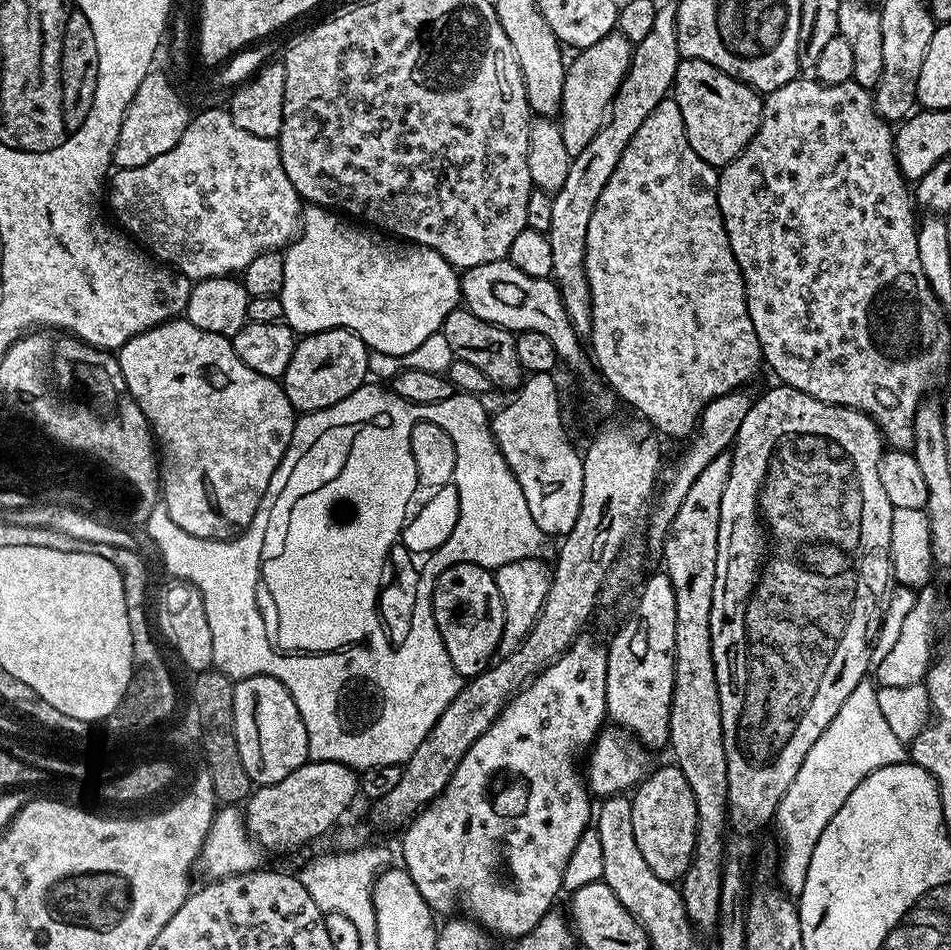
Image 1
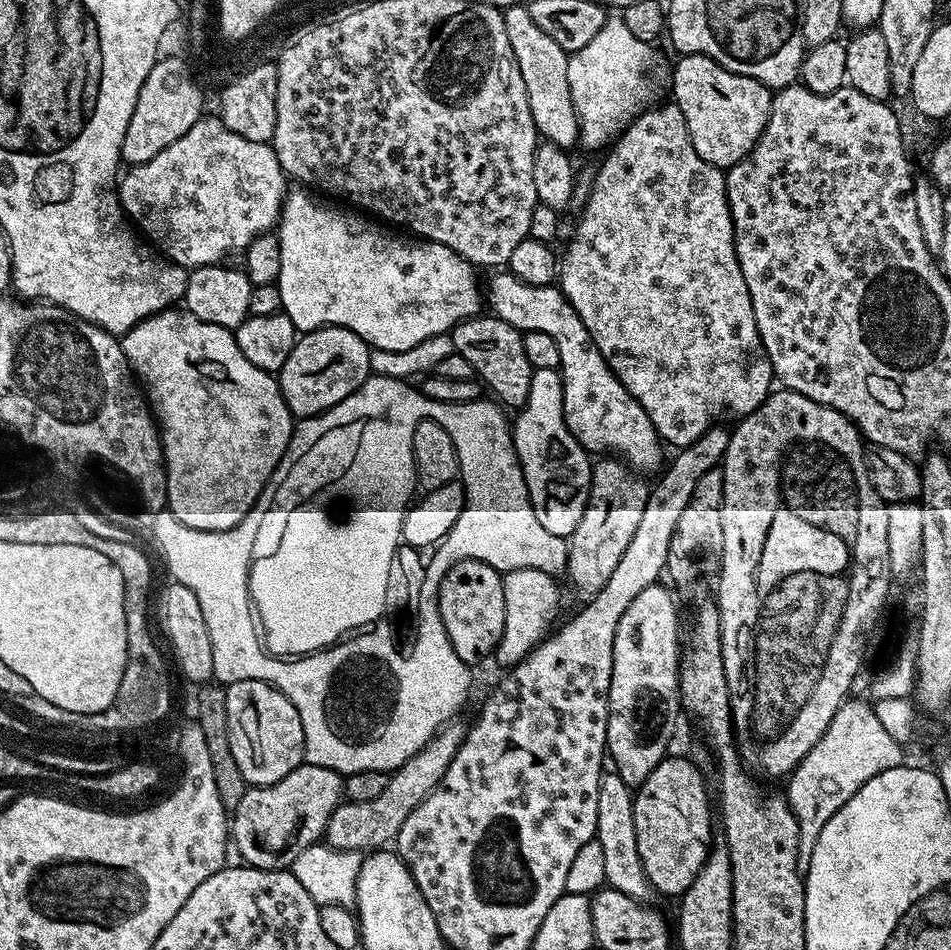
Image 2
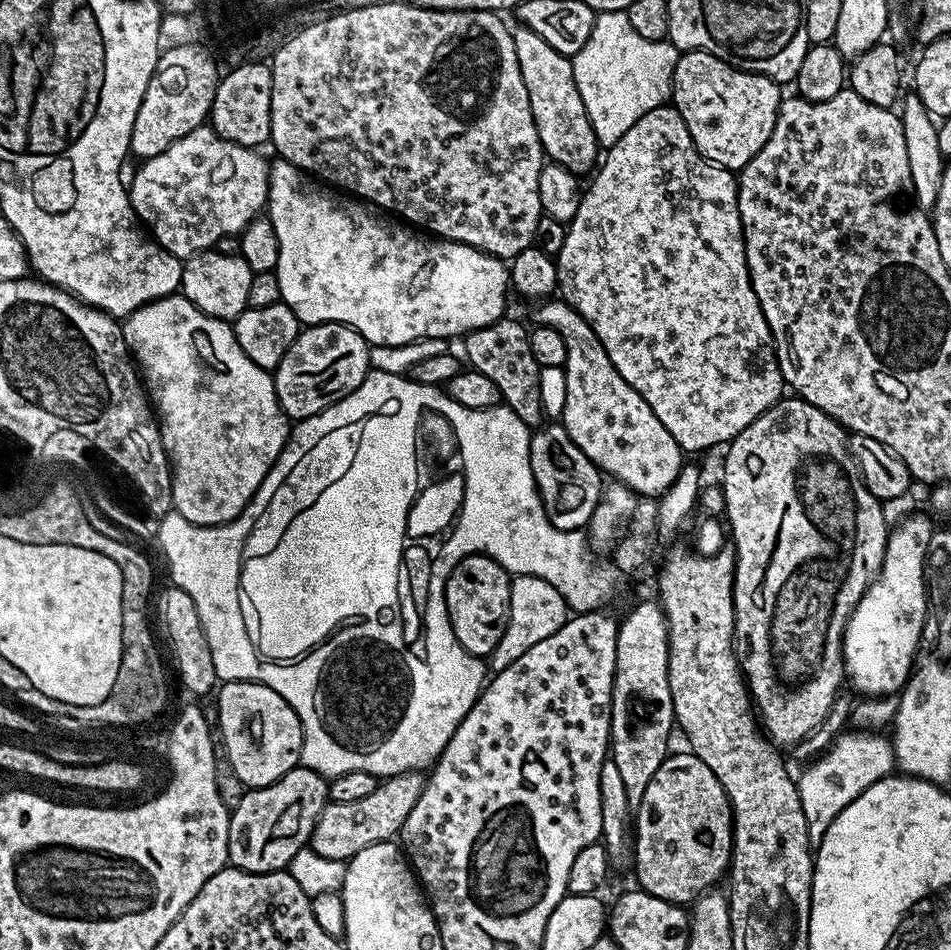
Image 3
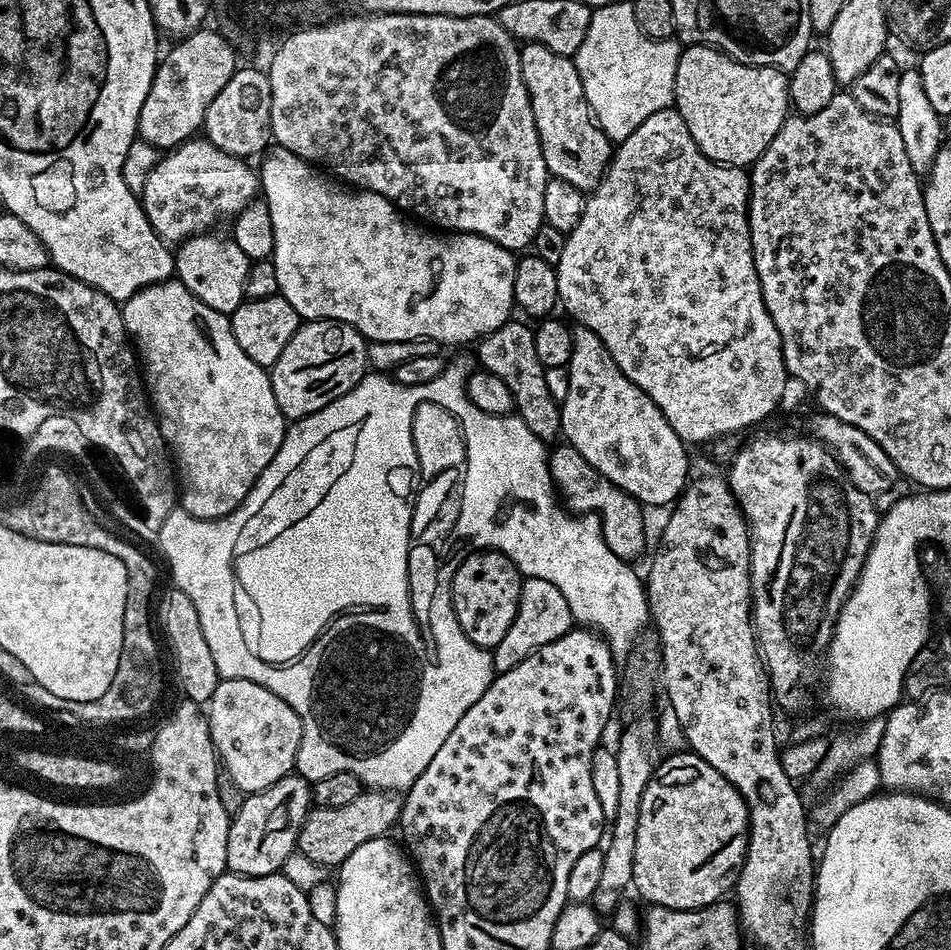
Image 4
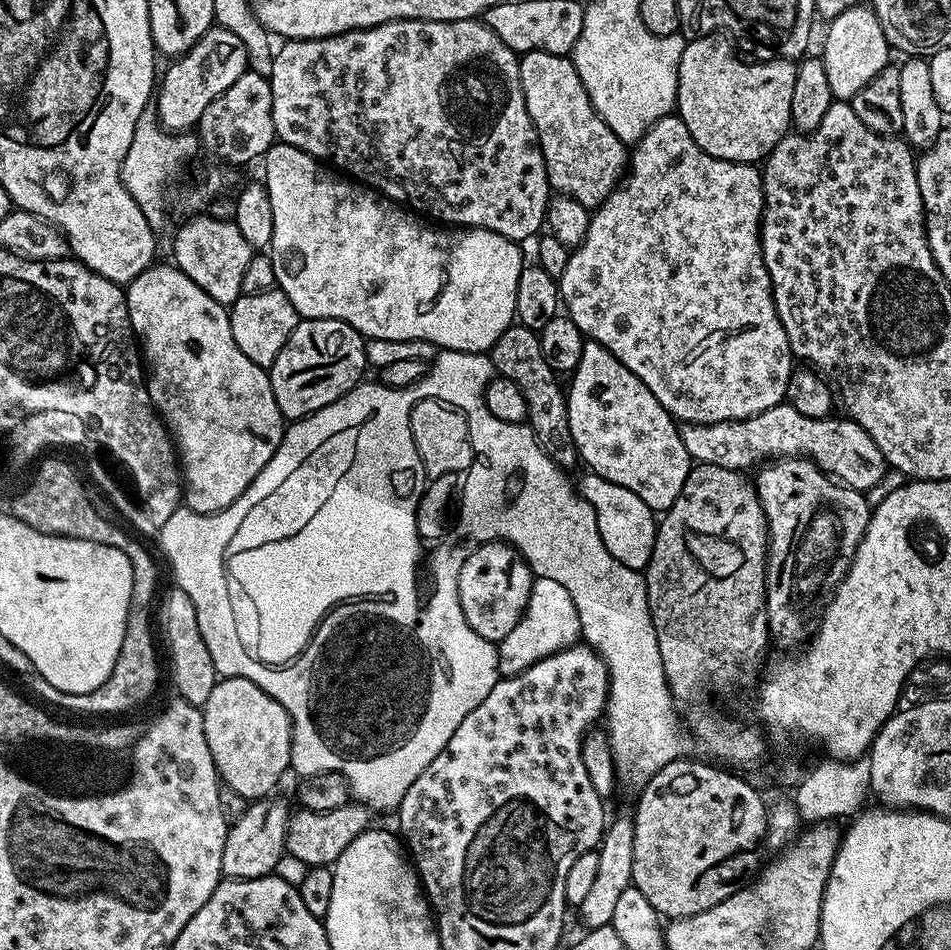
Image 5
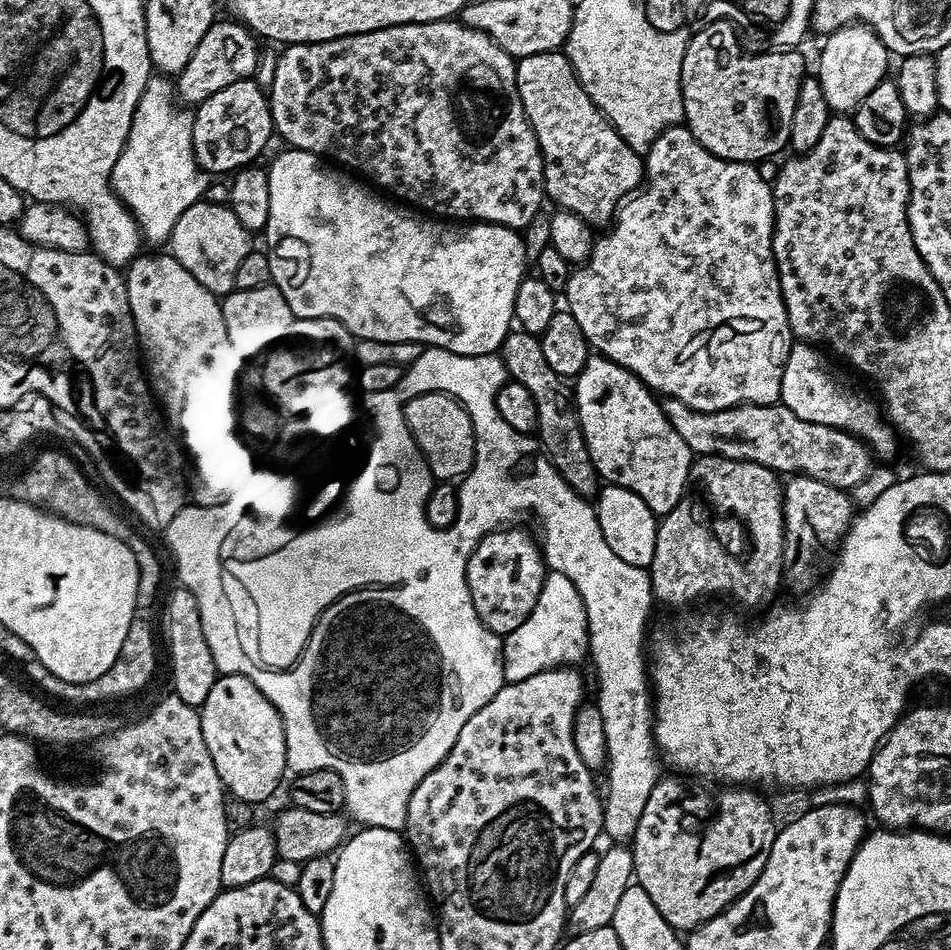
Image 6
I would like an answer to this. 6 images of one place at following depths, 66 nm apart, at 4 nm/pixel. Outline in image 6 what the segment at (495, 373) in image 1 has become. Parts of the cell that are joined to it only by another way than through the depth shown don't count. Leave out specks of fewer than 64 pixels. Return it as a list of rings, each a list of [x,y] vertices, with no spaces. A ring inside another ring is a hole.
[[[513,330],[504,340],[502,359],[508,375],[517,380],[534,397],[534,406],[538,406],[538,443],[548,460],[562,474],[564,481],[577,494],[585,498],[597,495],[602,481],[596,475],[596,467],[590,458],[590,450],[586,450],[586,440],[580,429],[576,401],[569,381],[563,376],[554,374],[553,368],[542,355],[540,337],[531,336],[529,332]]]

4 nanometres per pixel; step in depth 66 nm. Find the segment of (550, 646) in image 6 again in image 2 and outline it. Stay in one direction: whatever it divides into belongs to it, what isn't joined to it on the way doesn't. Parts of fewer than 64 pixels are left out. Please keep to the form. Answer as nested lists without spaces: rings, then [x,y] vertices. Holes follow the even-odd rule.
[[[519,568],[503,575],[503,597],[506,598],[506,622],[503,636],[494,653],[494,661],[511,669],[520,663],[549,633],[560,608],[560,590],[551,573],[537,568]]]

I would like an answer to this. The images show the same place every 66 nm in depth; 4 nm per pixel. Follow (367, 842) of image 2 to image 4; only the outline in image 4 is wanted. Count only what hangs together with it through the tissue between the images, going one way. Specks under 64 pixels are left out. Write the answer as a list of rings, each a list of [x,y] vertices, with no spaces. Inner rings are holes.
[[[364,790],[346,806],[313,807],[307,818],[302,822],[298,834],[297,849],[310,862],[320,864],[326,870],[335,869],[362,842],[370,842],[379,836],[388,836],[397,827],[400,818],[401,797],[387,790]]]

